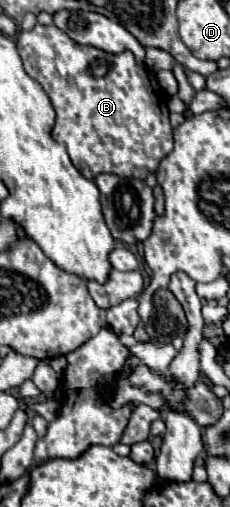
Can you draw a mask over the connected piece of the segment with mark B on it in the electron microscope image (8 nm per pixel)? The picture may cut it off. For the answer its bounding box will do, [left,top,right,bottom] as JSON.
[16,24,174,180]

